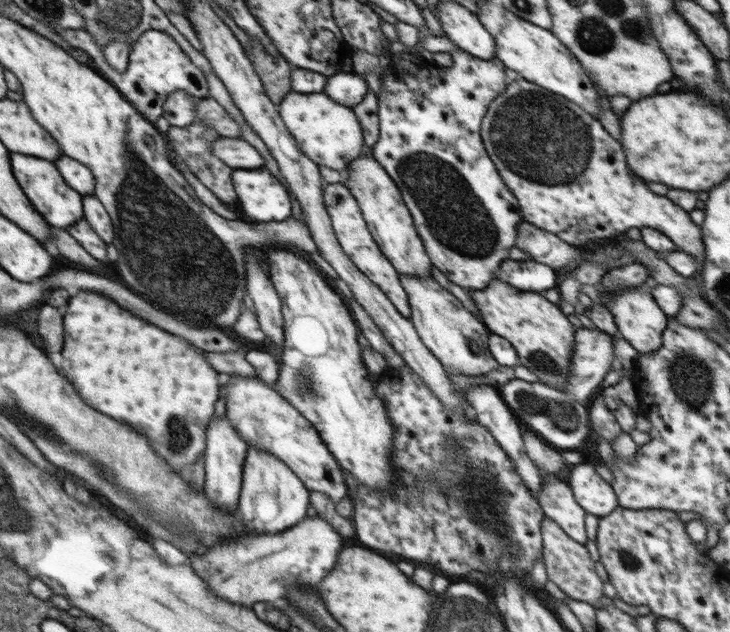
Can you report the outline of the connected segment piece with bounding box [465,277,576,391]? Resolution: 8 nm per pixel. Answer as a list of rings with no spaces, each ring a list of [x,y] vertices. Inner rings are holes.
[[[494,277],[482,290],[465,290],[477,306],[478,318],[491,333],[512,342],[520,362],[536,373],[537,380],[550,388],[563,390],[567,381],[576,328],[560,311],[558,303],[552,303],[537,292],[524,292]]]

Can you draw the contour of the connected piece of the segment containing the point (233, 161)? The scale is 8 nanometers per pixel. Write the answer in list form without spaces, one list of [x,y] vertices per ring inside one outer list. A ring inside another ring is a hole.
[[[222,137],[213,146],[214,155],[228,163],[234,170],[264,167],[264,158],[258,150],[244,139]]]

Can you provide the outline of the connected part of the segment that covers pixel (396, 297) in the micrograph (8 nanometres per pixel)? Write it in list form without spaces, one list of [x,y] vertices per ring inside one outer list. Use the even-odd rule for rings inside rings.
[[[342,182],[330,184],[323,187],[323,202],[328,211],[332,228],[338,244],[343,251],[350,257],[350,260],[391,300],[391,303],[398,309],[398,312],[406,318],[411,318],[411,306],[407,297],[405,287],[401,285],[399,272],[394,265],[382,254],[378,243],[374,241],[368,230],[366,221],[362,216],[360,207],[350,192]]]

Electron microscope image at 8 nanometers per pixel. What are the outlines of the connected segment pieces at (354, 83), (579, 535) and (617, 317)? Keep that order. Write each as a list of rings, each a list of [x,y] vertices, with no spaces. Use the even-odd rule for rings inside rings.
[[[356,72],[340,73],[327,77],[323,92],[336,103],[353,107],[359,104],[368,94],[367,88],[367,82],[362,75],[358,75]]]
[[[544,480],[537,492],[543,514],[558,523],[564,532],[576,542],[585,544],[586,527],[584,519],[586,512],[576,502],[570,485],[562,480]]]
[[[645,285],[624,286],[613,294],[607,294],[604,304],[613,314],[618,336],[625,338],[639,353],[652,354],[662,346],[662,333],[670,317],[658,306]]]

